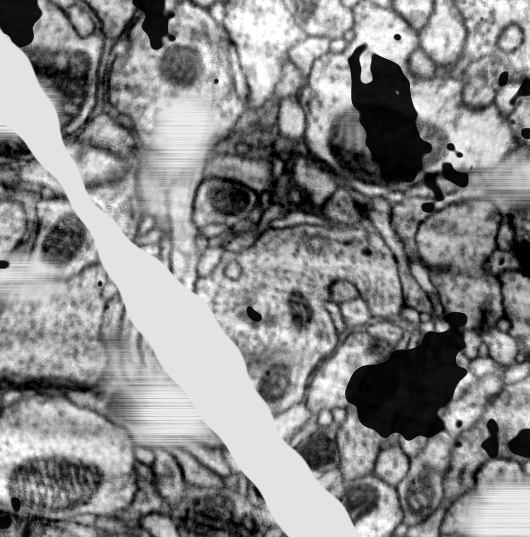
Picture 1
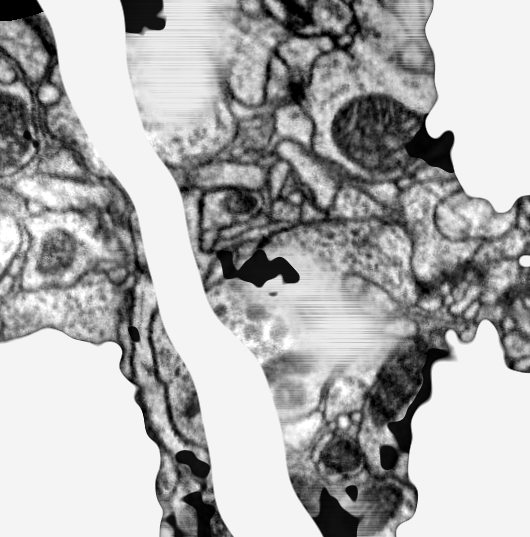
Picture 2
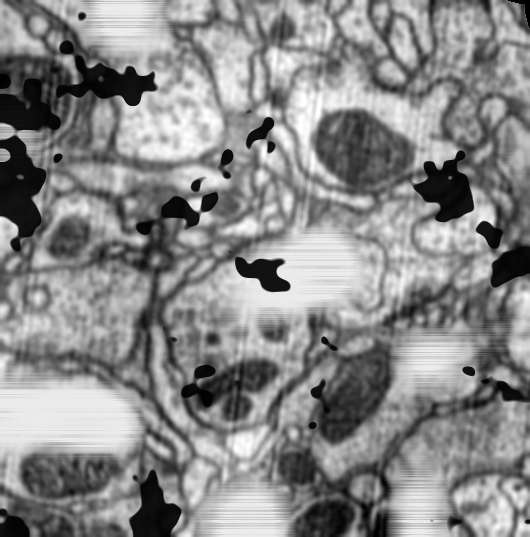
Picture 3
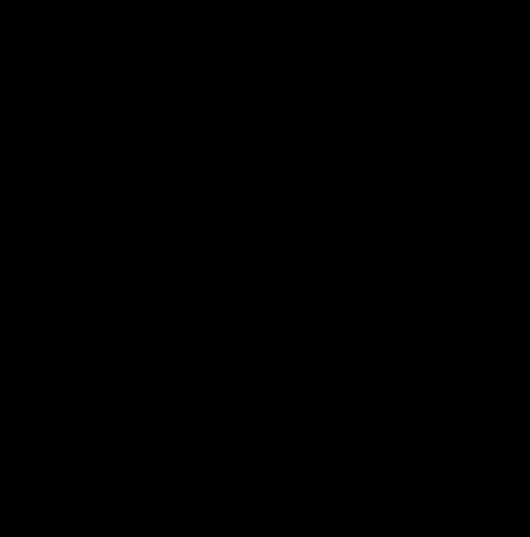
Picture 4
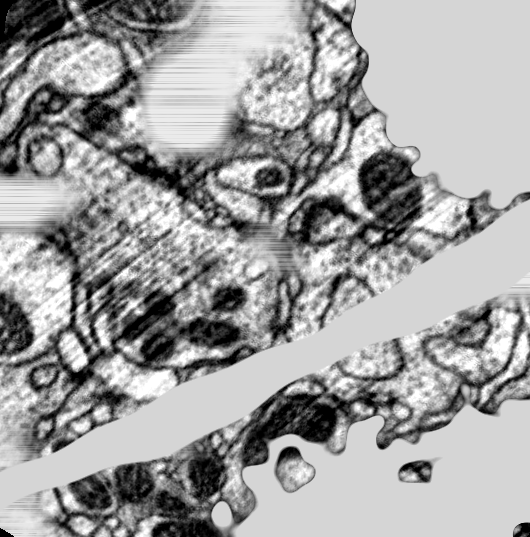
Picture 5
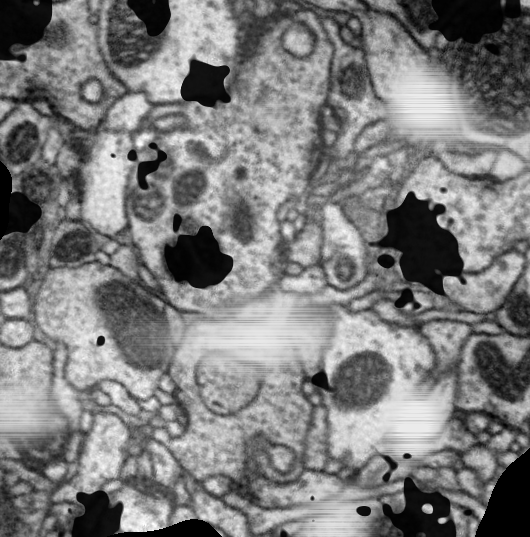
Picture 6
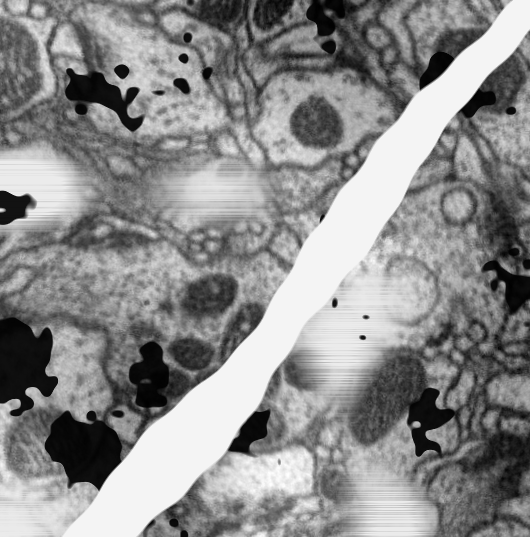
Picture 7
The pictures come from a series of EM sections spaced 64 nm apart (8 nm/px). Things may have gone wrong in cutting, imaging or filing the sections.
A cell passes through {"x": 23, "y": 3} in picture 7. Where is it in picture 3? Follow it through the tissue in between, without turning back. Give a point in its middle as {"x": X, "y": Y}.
{"x": 39, "y": 25}

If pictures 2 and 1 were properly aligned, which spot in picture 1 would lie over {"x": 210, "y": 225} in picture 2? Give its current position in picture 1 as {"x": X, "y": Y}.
{"x": 203, "y": 217}

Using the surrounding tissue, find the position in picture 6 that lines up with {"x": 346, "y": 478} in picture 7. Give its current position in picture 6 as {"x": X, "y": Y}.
{"x": 81, "y": 260}

